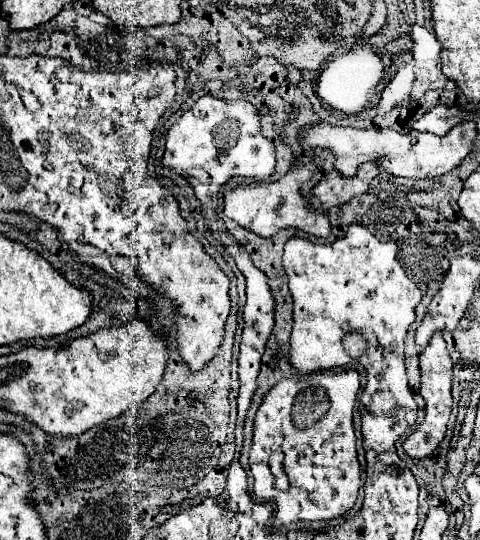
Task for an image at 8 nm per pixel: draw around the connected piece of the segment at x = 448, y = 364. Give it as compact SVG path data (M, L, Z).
M436 332L430 340L430 344L420 352L420 372L422 372L422 384L420 394L426 400L426 420L404 440L404 452L410 458L426 458L432 450L438 448L446 434L446 424L452 412L452 360L446 350L446 342L442 338L442 332Z

